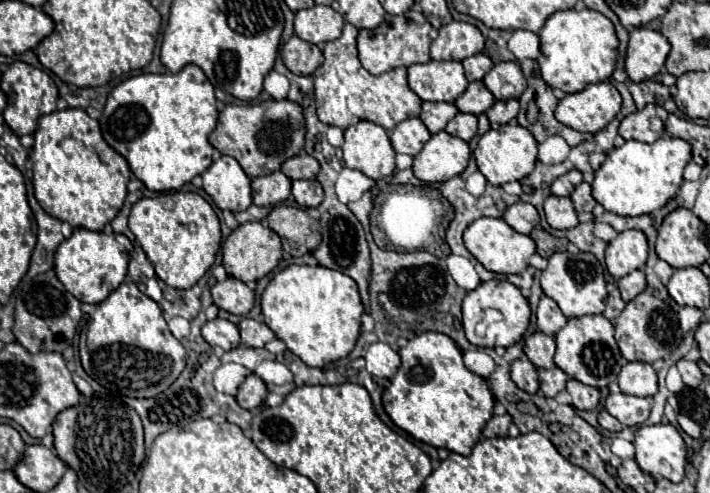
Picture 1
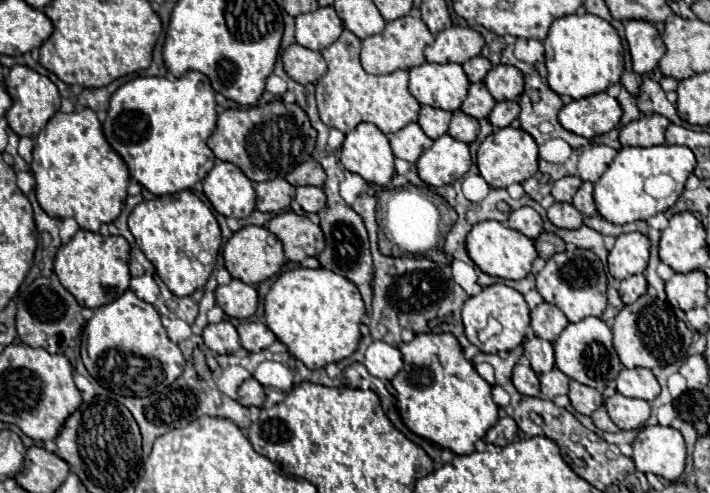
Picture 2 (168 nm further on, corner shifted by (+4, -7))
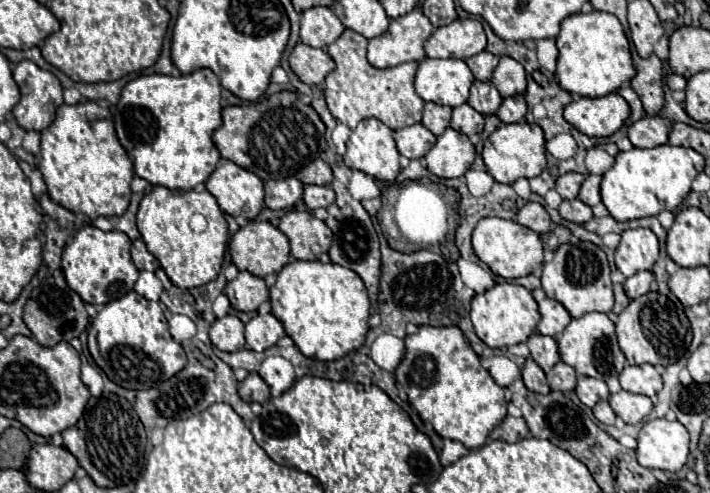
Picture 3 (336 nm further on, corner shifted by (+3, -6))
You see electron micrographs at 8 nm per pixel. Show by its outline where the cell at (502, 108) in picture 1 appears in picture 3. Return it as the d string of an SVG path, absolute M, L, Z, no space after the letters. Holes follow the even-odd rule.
M515 95L515 97L507 97L503 99L501 107L497 109L497 117L503 121L503 123L519 123L525 119L525 113L527 113L527 103L523 99L523 95Z

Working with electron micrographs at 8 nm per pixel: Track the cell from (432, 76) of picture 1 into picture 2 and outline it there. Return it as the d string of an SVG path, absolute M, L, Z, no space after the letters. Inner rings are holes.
M424 62L410 70L410 92L420 104L442 110L458 110L468 94L468 78L460 64Z

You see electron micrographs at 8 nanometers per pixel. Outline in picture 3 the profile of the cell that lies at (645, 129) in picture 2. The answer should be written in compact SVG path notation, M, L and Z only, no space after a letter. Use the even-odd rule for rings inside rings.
M653 115L635 121L629 127L627 137L633 143L633 147L657 147L667 143L669 131L671 131L671 121L661 115Z

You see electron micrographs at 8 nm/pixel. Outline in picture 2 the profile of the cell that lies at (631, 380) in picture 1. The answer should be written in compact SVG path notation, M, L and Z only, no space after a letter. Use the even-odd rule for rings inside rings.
M624 368L618 378L618 392L628 398L642 398L642 400L654 400L660 394L660 384L654 378L652 370L648 368Z

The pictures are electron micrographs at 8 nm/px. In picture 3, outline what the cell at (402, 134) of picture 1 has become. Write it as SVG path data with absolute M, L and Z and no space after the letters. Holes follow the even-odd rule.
M421 123L403 127L395 131L393 137L399 153L407 159L421 159L435 145L435 135L429 129L425 129Z

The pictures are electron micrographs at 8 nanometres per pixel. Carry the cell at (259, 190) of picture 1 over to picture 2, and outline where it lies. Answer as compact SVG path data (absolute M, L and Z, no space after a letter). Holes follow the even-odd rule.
M274 178L268 182L258 182L256 186L256 208L260 212L270 212L270 214L278 214L280 210L288 208L296 188L292 184L288 184L284 178Z

